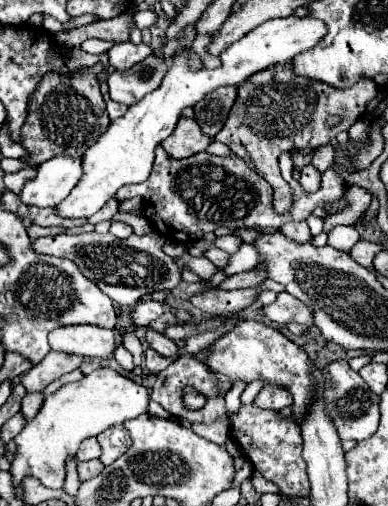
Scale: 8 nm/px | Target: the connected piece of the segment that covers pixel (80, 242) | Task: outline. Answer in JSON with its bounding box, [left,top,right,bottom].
[31,232,181,306]

